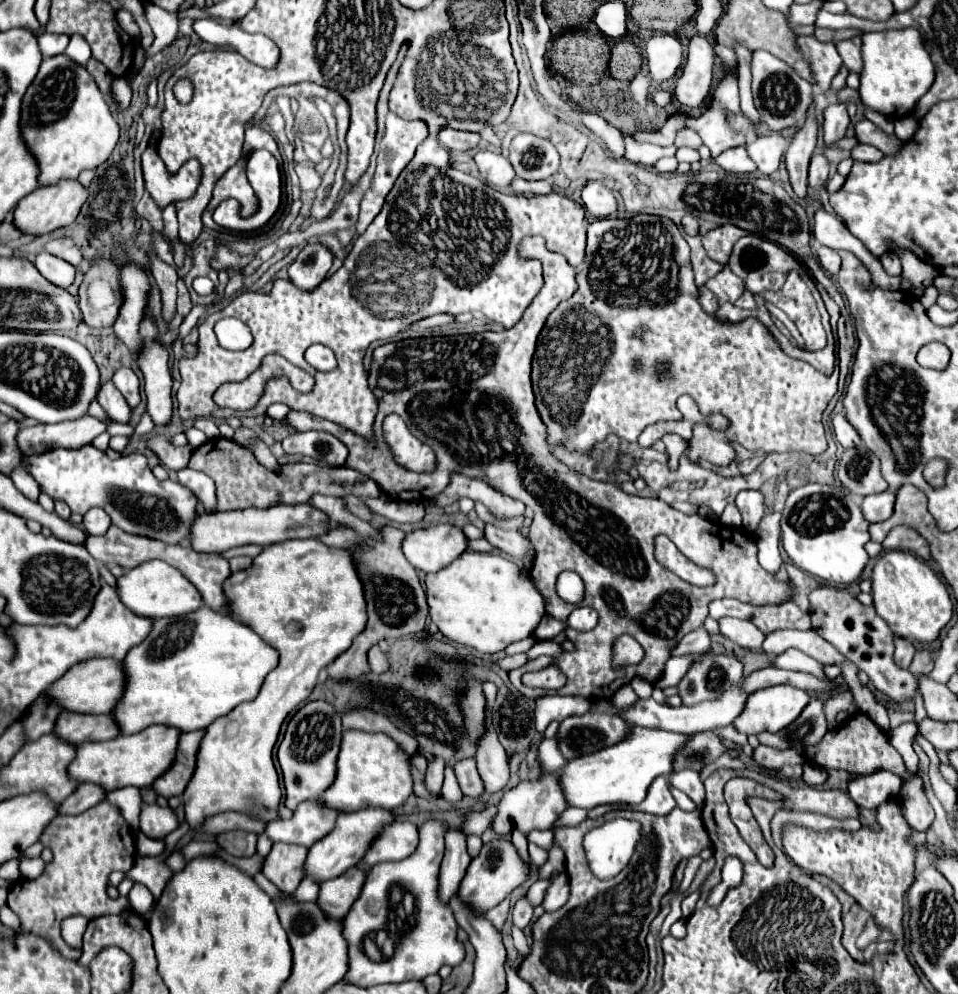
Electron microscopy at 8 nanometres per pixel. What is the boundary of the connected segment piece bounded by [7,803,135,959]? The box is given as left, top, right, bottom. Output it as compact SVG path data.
M99 803L89 811L83 811L75 817L57 817L39 839L45 847L53 849L53 861L45 865L45 871L37 879L19 879L9 889L7 905L21 919L23 931L33 931L43 935L55 943L63 957L79 959L82 949L69 947L61 939L61 921L69 915L85 915L87 919L95 919L102 915L117 915L125 907L129 907L127 897L111 899L105 889L109 881L109 873L113 871L129 871L135 861L135 845L131 839L129 825L121 817L119 809L109 803Z

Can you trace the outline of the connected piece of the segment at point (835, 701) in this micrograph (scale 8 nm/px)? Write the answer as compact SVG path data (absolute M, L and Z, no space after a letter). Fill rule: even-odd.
M847 689L847 691L839 691L837 695L833 695L833 697L827 699L827 701L825 701L825 711L827 711L827 719L829 719L829 729L833 729L833 727L837 725L837 723L835 723L835 715L837 715L839 711L857 713L859 707L857 707L857 703L855 703L855 699L853 699L851 689Z

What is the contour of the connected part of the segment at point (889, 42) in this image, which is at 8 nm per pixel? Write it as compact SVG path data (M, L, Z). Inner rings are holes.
M917 29L881 31L863 35L863 71L861 71L861 103L885 117L895 115L895 119L909 115L917 99L929 91L935 79L935 69L929 53L923 47Z

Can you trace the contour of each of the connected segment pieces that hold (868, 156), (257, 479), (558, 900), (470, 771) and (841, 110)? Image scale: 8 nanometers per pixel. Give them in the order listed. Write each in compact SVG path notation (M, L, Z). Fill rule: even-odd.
M857 145L853 151L851 151L851 155L853 155L853 159L855 161L869 161L869 163L873 163L873 161L881 161L881 157L883 157L883 153L879 151L879 149L875 149L875 147L871 147L871 145Z
M213 439L197 447L191 455L191 469L207 473L215 485L217 485L217 507L215 511L231 511L231 509L269 509L273 505L297 505L307 503L313 493L333 495L333 497L381 497L383 491L379 485L347 467L323 467L317 463L289 463L285 465L285 471L267 471L251 451L237 445L231 439Z
M557 873L551 877L551 885L545 891L545 899L543 899L543 909L545 911L557 911L559 907L563 907L563 903L567 903L569 899L569 881L565 873Z
M475 759L457 761L453 771L457 775L457 781L459 781L459 787L461 787L463 795L469 795L469 797L481 797L483 795L483 783L479 779Z
M843 103L831 105L825 109L825 121L823 121L823 131L825 131L825 145L837 145L847 133L849 127L849 115Z

